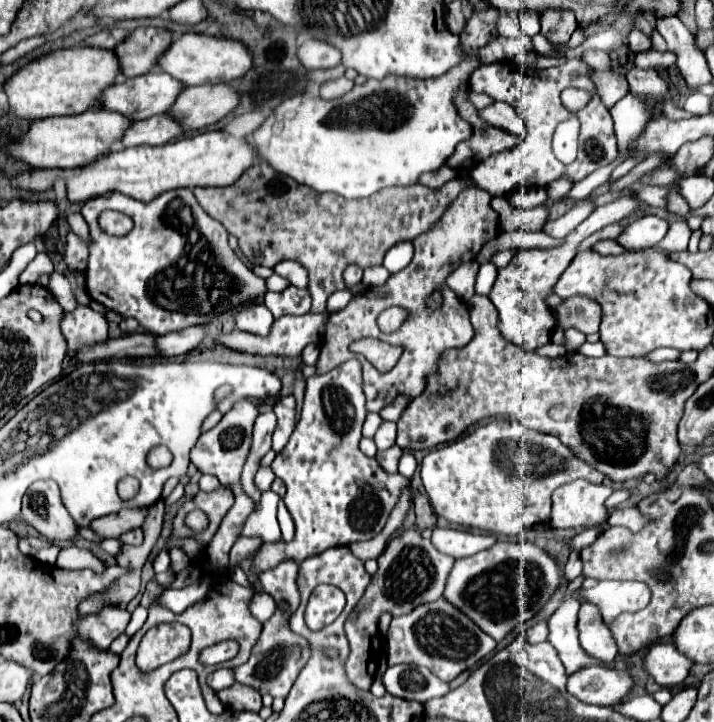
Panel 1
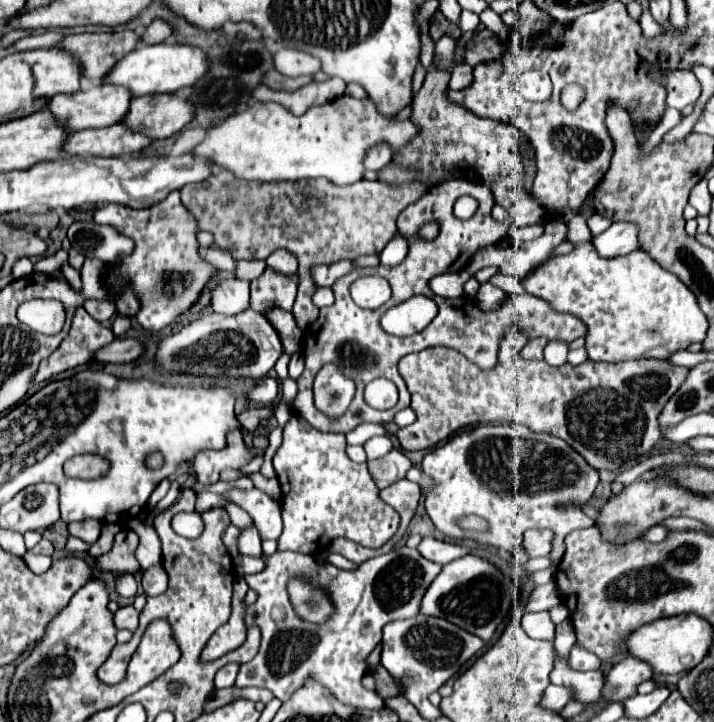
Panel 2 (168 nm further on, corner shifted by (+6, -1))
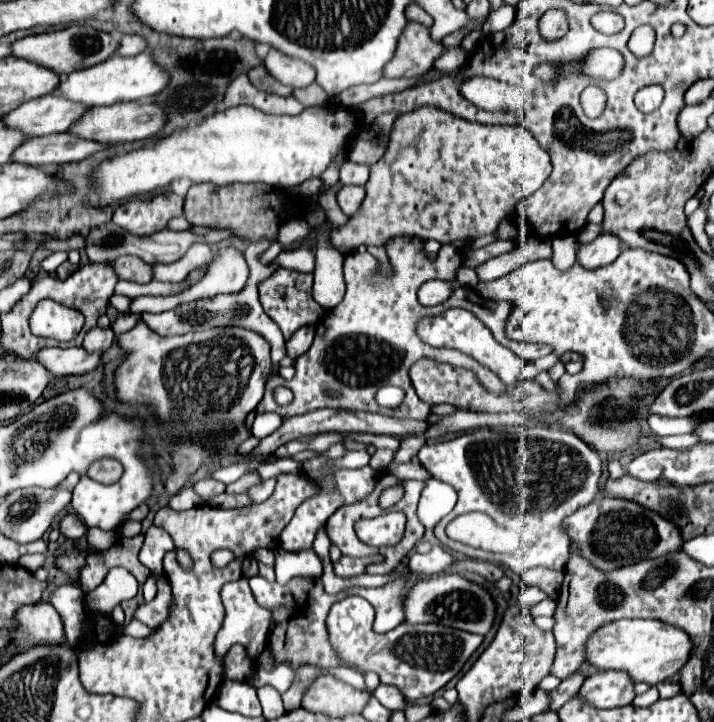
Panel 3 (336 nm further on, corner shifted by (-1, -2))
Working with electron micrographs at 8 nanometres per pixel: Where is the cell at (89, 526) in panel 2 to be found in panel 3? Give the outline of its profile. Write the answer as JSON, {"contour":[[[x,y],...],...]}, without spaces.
{"contour":[[[69,514],[61,520],[61,534],[65,534],[69,540],[79,540],[87,534],[87,526],[79,518]]]}

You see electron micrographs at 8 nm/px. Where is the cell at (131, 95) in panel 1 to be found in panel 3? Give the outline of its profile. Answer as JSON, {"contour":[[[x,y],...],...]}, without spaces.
{"contour":[[[55,92],[21,104],[19,108],[15,108],[15,112],[3,116],[3,122],[11,128],[27,132],[29,136],[59,134],[77,124],[87,110],[89,106],[71,102]]]}

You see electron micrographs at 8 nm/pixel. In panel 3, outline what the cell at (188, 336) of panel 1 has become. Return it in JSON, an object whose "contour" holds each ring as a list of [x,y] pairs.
{"contour":[[[83,346],[79,348],[45,348],[39,352],[37,360],[55,376],[71,376],[71,374],[85,374],[95,370],[101,360],[103,352],[87,352]]]}

